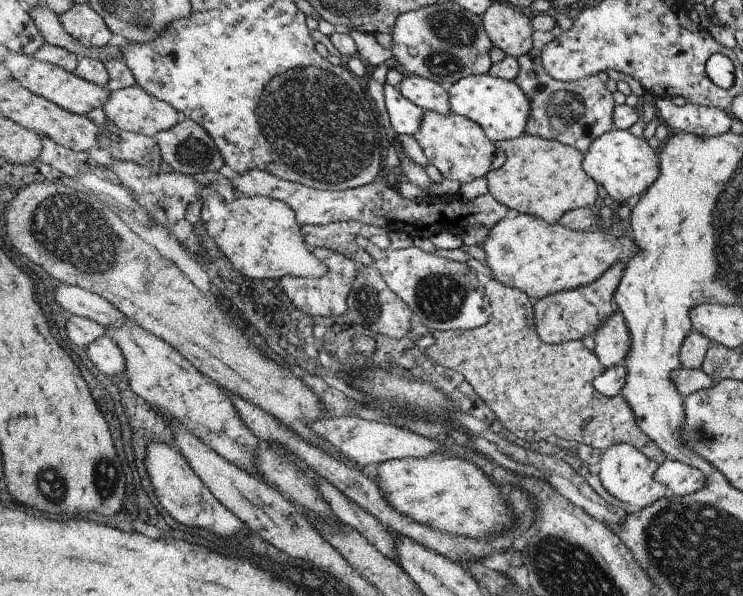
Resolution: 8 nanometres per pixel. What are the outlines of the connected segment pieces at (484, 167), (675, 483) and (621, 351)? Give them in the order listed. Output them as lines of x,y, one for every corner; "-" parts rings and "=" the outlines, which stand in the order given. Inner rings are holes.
425,111
421,127
414,137
429,164
434,165
443,178
458,180
461,184
486,176
506,162
506,153
486,136
478,123
454,112
443,115
436,111
=
666,459
654,473
654,480
664,485
669,493
686,496
705,485
705,476
693,466
676,459
=
614,311
595,330
595,346
592,350
604,368
624,363
631,345
631,338
623,314

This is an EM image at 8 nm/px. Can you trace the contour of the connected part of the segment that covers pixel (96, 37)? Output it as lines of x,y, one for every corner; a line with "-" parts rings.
75,3
59,15
64,30
85,47
106,46
113,38
105,19
89,4

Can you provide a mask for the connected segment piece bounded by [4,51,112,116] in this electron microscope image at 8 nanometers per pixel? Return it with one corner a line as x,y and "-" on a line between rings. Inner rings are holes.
11,51
4,60
5,66
10,70
12,78
36,95
42,95
45,99
54,102
80,116
88,114
94,108
102,106
112,96
108,86
94,84
92,81
79,77
74,72
63,69
59,65
39,61
33,55
15,53

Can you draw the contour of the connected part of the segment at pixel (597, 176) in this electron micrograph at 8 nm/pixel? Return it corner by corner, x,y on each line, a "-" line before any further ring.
612,129
599,136
584,154
584,172
596,184
604,186
613,198
615,207
626,202
632,196
642,195
660,176
658,150
648,146
645,137
634,136
629,129

